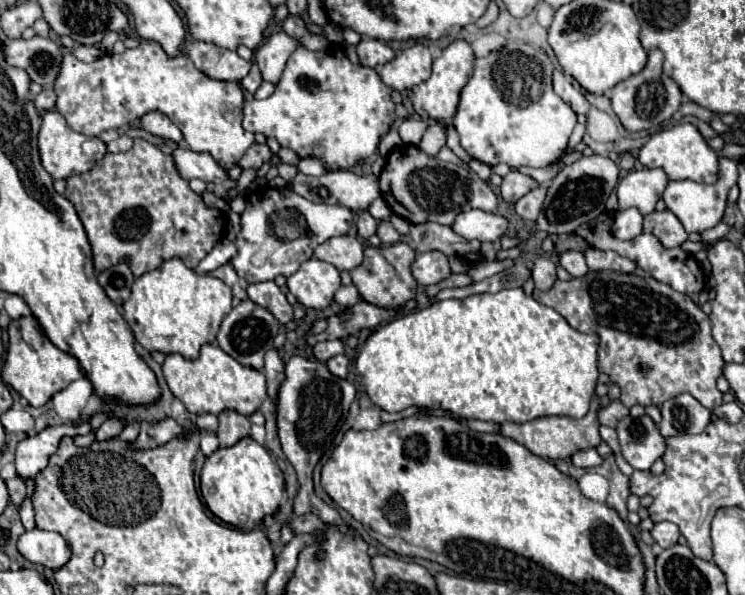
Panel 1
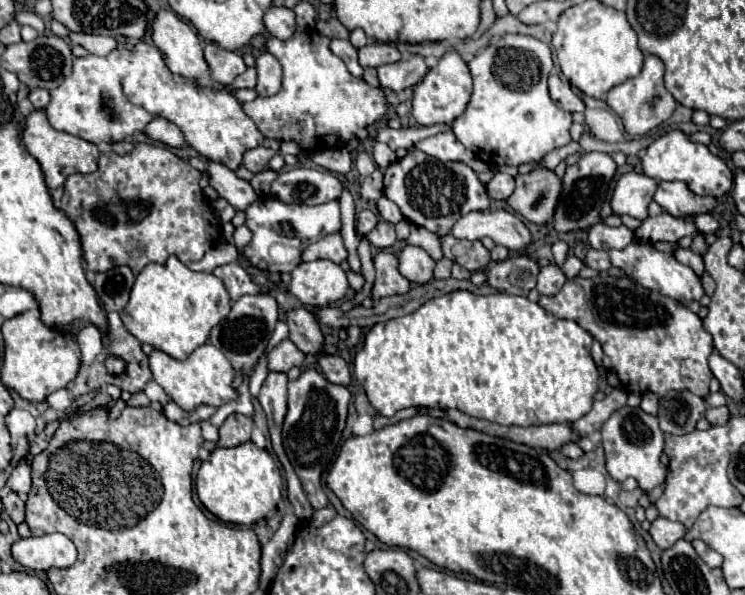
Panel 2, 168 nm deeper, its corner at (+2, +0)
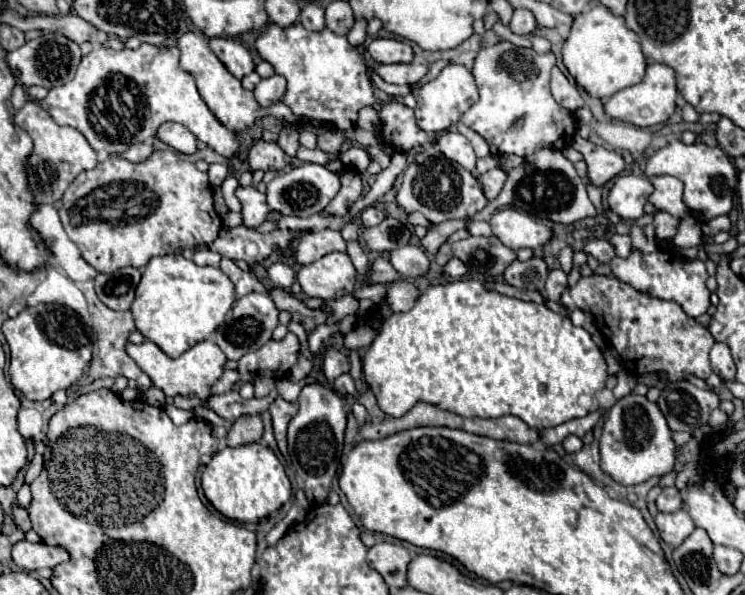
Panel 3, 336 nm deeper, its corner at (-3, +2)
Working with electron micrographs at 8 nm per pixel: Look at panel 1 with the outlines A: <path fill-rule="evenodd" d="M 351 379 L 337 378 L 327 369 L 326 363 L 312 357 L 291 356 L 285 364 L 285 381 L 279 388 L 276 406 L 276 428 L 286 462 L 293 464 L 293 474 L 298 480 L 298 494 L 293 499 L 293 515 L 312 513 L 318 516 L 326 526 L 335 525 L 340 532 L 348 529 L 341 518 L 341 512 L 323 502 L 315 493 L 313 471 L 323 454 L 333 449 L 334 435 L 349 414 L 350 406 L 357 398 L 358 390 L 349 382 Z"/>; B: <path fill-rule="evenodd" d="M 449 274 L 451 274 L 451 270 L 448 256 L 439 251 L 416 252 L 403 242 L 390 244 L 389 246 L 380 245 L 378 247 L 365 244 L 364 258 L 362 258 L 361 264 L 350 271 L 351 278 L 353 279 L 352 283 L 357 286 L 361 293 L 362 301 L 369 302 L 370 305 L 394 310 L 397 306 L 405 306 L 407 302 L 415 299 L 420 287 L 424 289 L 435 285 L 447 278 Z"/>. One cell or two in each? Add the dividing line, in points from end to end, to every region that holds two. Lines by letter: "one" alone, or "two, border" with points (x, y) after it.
A: one
B: two, border (416, 252), (410, 264), (410, 273), (419, 287)

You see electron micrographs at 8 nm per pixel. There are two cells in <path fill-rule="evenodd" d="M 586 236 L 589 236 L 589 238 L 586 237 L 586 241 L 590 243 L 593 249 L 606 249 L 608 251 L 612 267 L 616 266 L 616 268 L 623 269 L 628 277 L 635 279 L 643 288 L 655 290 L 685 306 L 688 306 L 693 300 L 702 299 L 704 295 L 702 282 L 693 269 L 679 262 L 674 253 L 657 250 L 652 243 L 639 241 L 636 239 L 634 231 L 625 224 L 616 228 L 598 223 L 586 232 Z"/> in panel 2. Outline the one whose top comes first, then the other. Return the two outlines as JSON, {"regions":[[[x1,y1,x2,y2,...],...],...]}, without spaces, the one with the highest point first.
{"regions":[[[598,223,590,231,586,232,586,241,590,243,593,249,616,249,622,250,625,246,631,244,636,239,633,230,630,230,625,224,621,226,607,226,604,223]],[[633,240,631,244,622,250,608,249,612,267,623,269,623,271,635,279,643,288,655,290,660,294,673,298,681,304,688,306,690,302,699,301,704,295,700,277,689,266,679,262,674,253,667,253,657,250,652,243]]]}

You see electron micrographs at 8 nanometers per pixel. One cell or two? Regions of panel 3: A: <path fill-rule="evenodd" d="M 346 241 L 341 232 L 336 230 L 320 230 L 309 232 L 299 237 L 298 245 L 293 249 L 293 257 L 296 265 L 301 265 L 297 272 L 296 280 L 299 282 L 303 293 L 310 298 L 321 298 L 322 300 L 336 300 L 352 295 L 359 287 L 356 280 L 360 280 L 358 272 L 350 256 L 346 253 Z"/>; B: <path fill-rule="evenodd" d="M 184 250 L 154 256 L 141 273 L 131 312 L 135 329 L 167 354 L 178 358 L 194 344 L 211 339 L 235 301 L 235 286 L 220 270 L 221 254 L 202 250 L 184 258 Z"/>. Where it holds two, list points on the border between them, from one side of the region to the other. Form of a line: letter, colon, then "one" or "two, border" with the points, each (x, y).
A: two, border (345, 252), (330, 251), (318, 259), (301, 266)
B: two, border (190, 257), (200, 266), (213, 265), (218, 267)

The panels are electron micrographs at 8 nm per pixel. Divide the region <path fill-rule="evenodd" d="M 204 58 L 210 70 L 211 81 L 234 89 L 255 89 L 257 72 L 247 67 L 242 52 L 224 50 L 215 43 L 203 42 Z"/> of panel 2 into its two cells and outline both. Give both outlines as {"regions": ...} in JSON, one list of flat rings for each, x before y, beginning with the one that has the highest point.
{"regions":[[[203,42,203,47,212,83,231,88,235,78,247,69,242,52,224,50,215,43]],[[247,67,243,74,239,74,238,78,235,78,232,84,232,90,234,89,255,89,257,85,257,72,255,67]]]}

